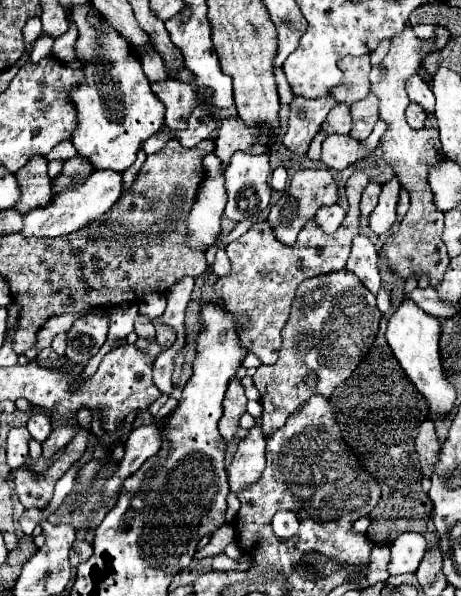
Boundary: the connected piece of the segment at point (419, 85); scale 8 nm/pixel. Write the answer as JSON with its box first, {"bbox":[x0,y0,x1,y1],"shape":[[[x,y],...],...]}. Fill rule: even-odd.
{"bbox":[406,76,434,118],"shape":[[[420,76],[408,80],[406,92],[410,96],[410,102],[416,102],[416,104],[420,104],[426,110],[428,118],[434,116],[434,94],[432,94],[430,86]]]}

